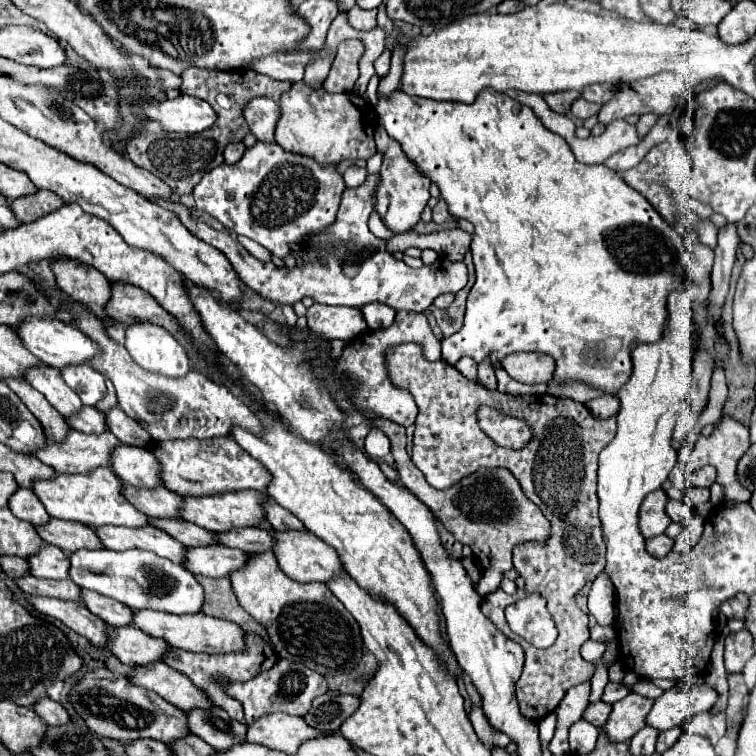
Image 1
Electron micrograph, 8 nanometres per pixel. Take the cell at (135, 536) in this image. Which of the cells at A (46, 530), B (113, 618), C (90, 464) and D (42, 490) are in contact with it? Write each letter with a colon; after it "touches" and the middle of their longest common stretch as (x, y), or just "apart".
A: touches (97, 536)
B: apart
C: apart
D: touches (120, 525)

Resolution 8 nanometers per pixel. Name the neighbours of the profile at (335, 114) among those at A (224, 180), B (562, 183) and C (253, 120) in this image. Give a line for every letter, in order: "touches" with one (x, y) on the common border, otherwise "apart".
A: touches (303, 154)
B: touches (375, 116)
C: touches (277, 121)

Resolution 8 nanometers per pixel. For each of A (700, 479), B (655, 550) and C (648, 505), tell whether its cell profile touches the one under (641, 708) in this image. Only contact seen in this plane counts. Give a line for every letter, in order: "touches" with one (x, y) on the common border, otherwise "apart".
A: apart
B: apart
C: apart

